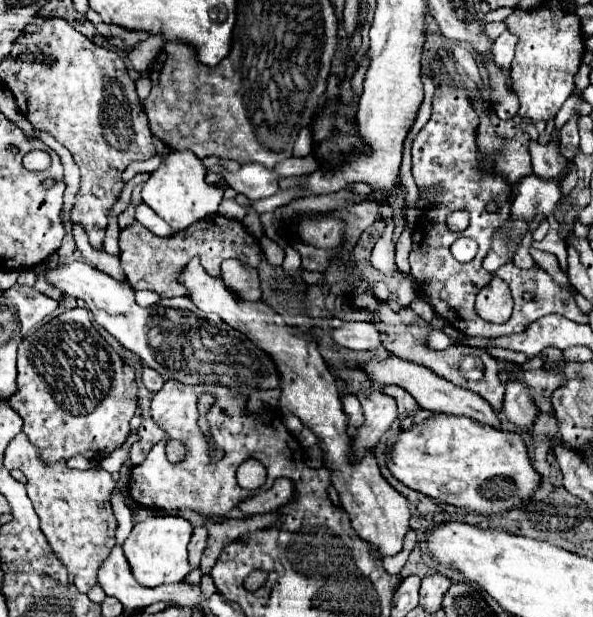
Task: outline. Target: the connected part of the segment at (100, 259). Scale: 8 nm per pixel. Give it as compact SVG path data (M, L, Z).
M73 226L73 238L75 238L75 244L77 244L77 250L81 252L83 260L87 260L89 264L93 264L95 268L99 268L101 272L117 278L117 280L125 280L123 276L123 270L119 266L119 258L117 256L111 256L107 254L105 250L97 250L89 244L87 240L87 234L83 234L83 230L79 226Z

